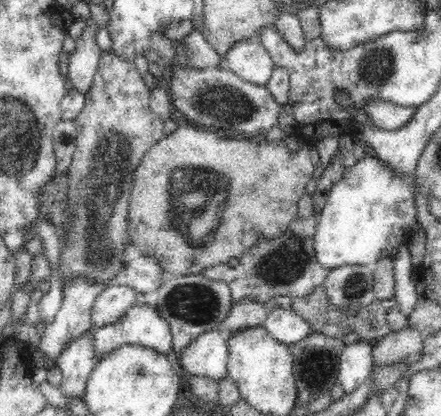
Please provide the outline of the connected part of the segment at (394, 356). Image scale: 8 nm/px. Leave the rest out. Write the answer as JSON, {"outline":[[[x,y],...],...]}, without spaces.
{"outline":[[[411,326],[392,331],[379,342],[372,343],[371,361],[373,366],[385,366],[402,361],[411,353],[423,349],[424,335]]]}

